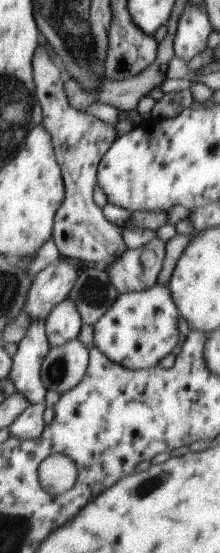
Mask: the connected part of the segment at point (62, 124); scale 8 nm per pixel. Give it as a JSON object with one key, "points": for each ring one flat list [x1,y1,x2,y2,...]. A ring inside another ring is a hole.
{"points":[[42,38,32,57,32,71,35,76,36,99,43,111,42,125,51,135,56,161,64,181,64,201,58,207,52,225,53,241,61,258,72,257,108,267,127,250,127,246,122,239,121,228,106,221,103,208,94,203,93,195,97,186,99,163,118,136,115,126,70,105,62,79,64,71,51,54,51,47]]}

